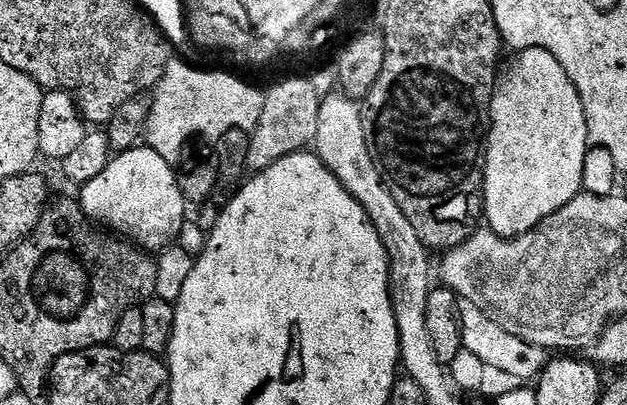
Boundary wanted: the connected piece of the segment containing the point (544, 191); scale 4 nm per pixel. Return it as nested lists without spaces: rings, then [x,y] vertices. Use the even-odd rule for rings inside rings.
[[[529,47],[511,58],[496,74],[489,106],[489,130],[485,135],[483,169],[485,223],[503,239],[516,239],[518,235],[529,233],[583,191],[583,170],[589,150],[587,122],[580,95],[560,62],[540,47]]]

